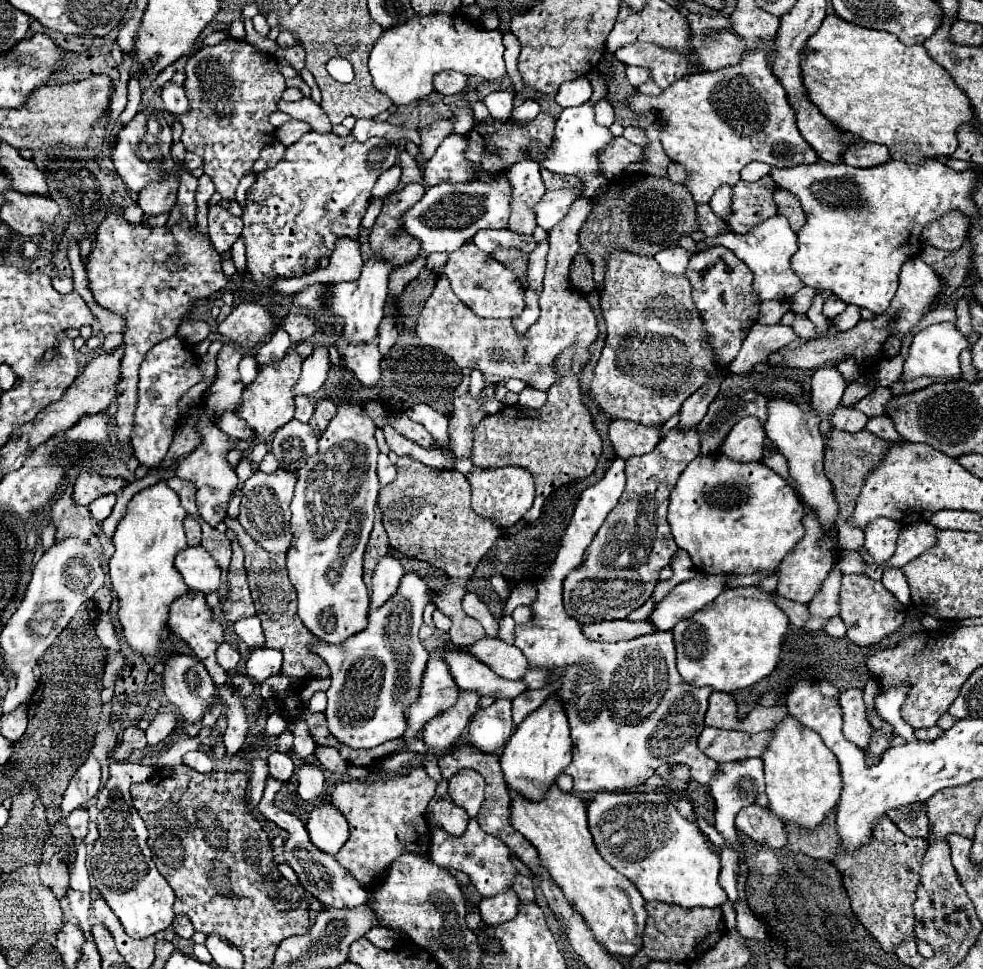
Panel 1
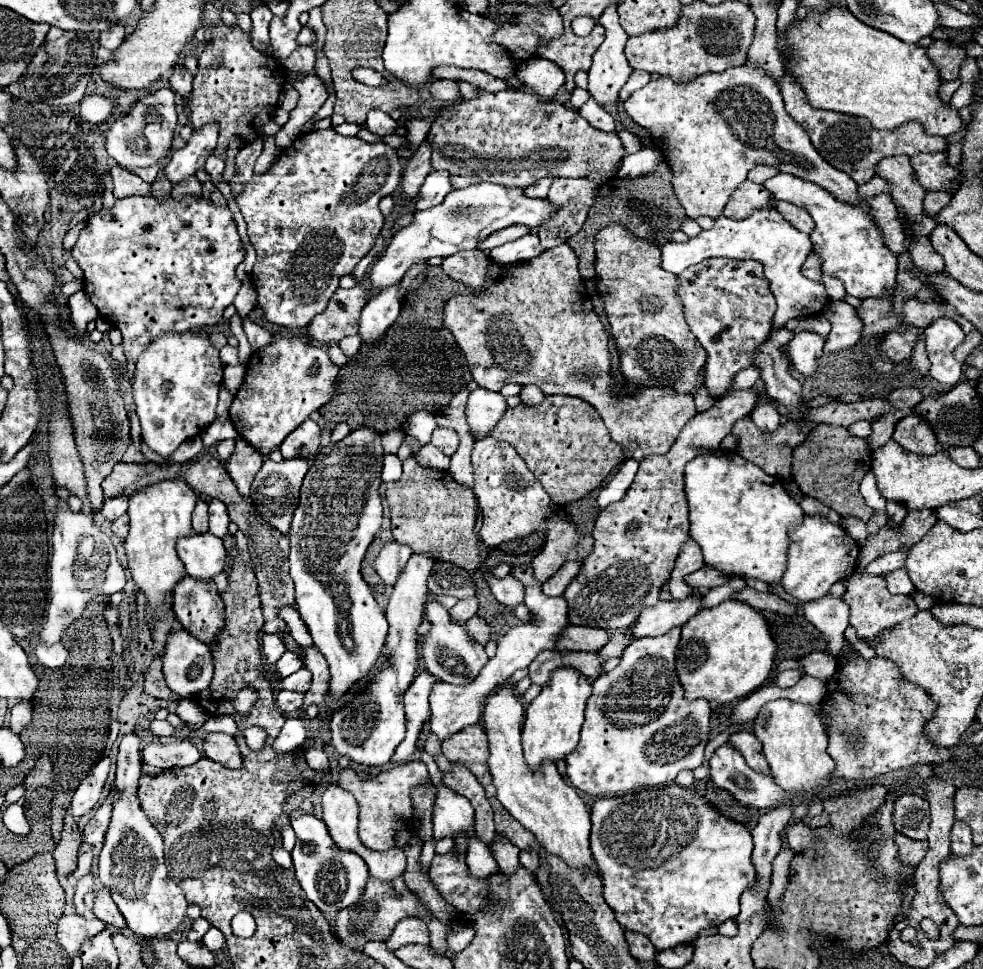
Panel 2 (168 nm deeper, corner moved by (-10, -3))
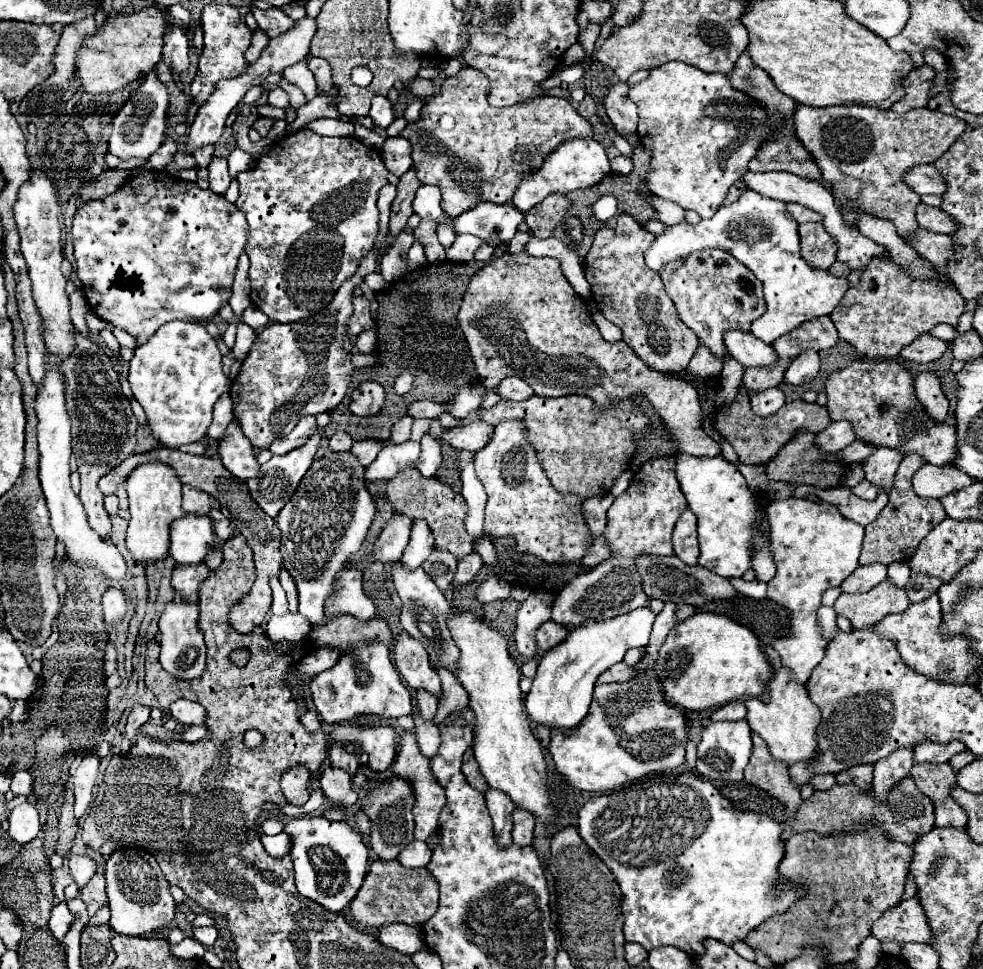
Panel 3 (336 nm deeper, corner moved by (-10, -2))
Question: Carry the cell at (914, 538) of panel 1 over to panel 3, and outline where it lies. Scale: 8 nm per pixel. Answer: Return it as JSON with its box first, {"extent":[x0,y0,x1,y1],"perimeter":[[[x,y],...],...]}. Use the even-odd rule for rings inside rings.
{"extent":[840,565,886,593],"perimeter":[[[860,565],[858,569],[854,569],[840,585],[842,593],[864,593],[870,591],[872,587],[876,587],[882,579],[886,577],[886,567],[884,565]]]}

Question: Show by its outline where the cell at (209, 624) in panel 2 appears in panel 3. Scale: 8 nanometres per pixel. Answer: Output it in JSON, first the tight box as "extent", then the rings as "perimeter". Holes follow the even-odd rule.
{"extent":[172,563,210,599],"perimeter":[[[196,563],[196,565],[176,565],[176,569],[172,571],[172,587],[176,589],[176,593],[180,593],[182,599],[188,597],[198,597],[200,591],[200,583],[208,577],[210,569],[206,567],[206,563]]]}

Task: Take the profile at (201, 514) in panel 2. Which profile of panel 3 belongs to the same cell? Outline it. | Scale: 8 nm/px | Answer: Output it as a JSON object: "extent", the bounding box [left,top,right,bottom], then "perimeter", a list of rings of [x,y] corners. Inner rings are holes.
{"extent":[182,485,210,513],"perimeter":[[[188,485],[182,487],[182,509],[186,513],[208,513],[210,511],[210,497],[204,491],[192,489]]]}

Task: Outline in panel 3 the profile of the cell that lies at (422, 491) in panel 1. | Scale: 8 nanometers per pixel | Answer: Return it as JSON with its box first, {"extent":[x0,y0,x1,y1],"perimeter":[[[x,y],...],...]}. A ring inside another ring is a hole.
{"extent":[386,467,474,557],"perimeter":[[[404,467],[388,481],[386,487],[388,499],[394,507],[394,511],[400,511],[408,515],[410,519],[426,519],[438,549],[446,549],[454,553],[456,557],[464,557],[474,549],[474,537],[470,537],[464,529],[464,517],[468,511],[468,505],[462,495],[454,493],[448,485],[444,485],[440,479],[424,479],[416,469]]]}

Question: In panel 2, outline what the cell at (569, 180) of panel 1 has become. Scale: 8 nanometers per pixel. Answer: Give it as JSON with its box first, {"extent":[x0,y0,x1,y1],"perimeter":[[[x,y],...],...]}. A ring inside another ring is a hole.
{"extent":[538,178,600,250],"perimeter":[[[554,178],[548,198],[558,204],[560,212],[554,222],[542,224],[538,238],[542,238],[542,248],[550,250],[558,244],[564,244],[574,236],[600,194],[600,182],[588,178]]]}

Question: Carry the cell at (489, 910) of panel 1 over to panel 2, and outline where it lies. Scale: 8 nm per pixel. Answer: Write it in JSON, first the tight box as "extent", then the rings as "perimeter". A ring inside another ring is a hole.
{"extent":[490,836,520,874],"perimeter":[[[496,836],[494,844],[490,846],[498,866],[500,866],[500,872],[502,874],[514,874],[518,868],[520,868],[520,862],[518,862],[518,848],[514,844],[508,844],[502,836]]]}

